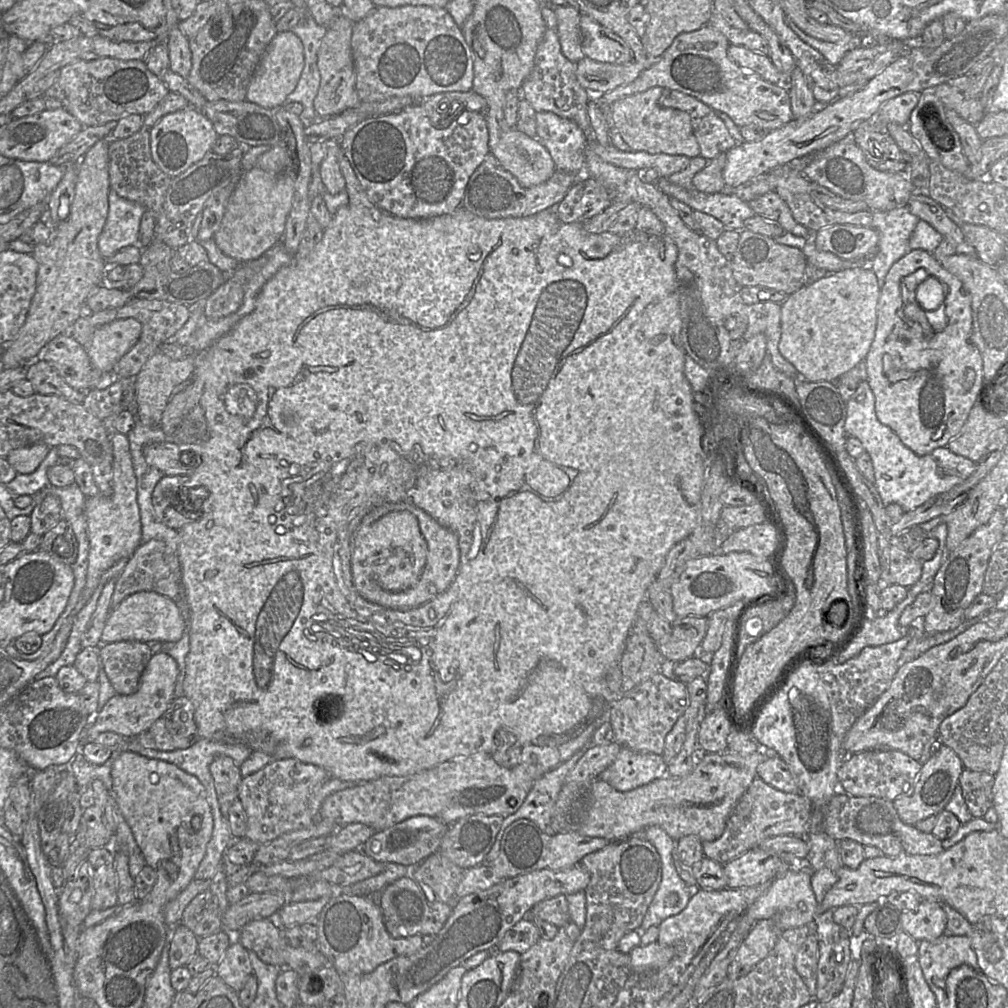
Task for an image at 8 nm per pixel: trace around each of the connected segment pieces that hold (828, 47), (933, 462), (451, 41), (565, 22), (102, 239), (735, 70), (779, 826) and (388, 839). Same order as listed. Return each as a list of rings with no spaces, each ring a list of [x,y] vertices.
[[[786,15],[784,19],[786,24],[803,42],[820,52],[823,57],[835,67],[840,63],[847,52],[862,45],[868,45],[862,37],[856,35],[852,35],[851,40],[847,43],[831,43],[821,41],[804,33]]]
[[[867,380],[859,383],[855,393],[846,402],[844,429],[848,436],[861,441],[874,467],[875,486],[884,506],[896,503],[904,512],[915,510],[931,497],[948,492],[962,484],[976,470],[976,463],[957,455],[946,446],[919,456],[907,448],[898,435],[882,424],[875,412],[875,397]]]
[[[427,5],[375,7],[367,16],[355,22],[352,31],[351,48],[356,73],[356,90],[362,102],[382,101],[395,96],[411,96],[415,99],[421,99],[441,92],[468,92],[473,89],[474,58],[472,50],[465,40],[462,29],[456,24],[453,17],[445,8]]]
[[[571,5],[555,6],[554,12],[561,51],[569,61],[577,63],[586,57],[581,46],[581,14]]]
[[[109,190],[108,214],[98,239],[98,249],[105,260],[124,247],[139,245],[139,226],[145,210],[143,205]]]
[[[709,25],[682,33],[673,40],[660,59],[632,83],[596,96],[597,101],[611,105],[624,97],[659,86],[693,96],[714,111],[728,115],[738,127],[755,126],[771,132],[793,120],[788,89],[782,84],[770,83],[737,65],[727,54],[729,45],[728,39]]]
[[[757,776],[728,817],[723,834],[714,841],[703,842],[704,855],[724,865],[758,848],[767,838],[780,835],[806,837],[810,832],[813,809],[814,805],[806,796],[780,791]]]
[[[427,815],[410,817],[391,827],[375,832],[359,849],[365,855],[381,863],[397,863],[401,865],[418,865],[428,856],[438,851],[449,825]]]

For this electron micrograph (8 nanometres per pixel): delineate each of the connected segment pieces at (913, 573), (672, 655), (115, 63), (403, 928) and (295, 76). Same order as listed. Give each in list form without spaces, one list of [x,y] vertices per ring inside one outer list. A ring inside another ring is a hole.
[[[894,543],[889,548],[890,584],[897,584],[910,588],[921,577],[922,564],[911,554]]]
[[[704,616],[678,617],[672,624],[672,632],[666,644],[656,644],[666,660],[682,662],[693,657],[697,646],[703,641],[708,618]]]
[[[98,58],[76,61],[61,68],[44,95],[58,99],[64,109],[87,127],[118,121],[131,114],[144,116],[168,93],[165,84],[147,69],[143,60]]]
[[[409,876],[402,877],[387,885],[379,893],[384,924],[393,938],[407,938],[415,935],[436,936],[452,913],[447,904],[437,901],[431,891],[426,891]]]
[[[292,31],[278,32],[267,46],[248,86],[246,101],[268,109],[285,105],[304,68],[304,47],[301,39]]]

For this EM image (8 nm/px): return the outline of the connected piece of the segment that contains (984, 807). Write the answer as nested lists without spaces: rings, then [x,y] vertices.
[[[965,768],[962,771],[959,777],[959,785],[962,788],[964,801],[973,818],[983,818],[992,806],[993,784],[994,775]]]

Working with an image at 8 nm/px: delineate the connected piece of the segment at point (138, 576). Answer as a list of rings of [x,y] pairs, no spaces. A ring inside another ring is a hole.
[[[152,539],[137,547],[116,579],[110,603],[111,610],[115,609],[126,597],[141,591],[156,592],[174,602],[182,597],[182,573],[177,552],[172,552],[170,548],[167,549],[163,541]]]

